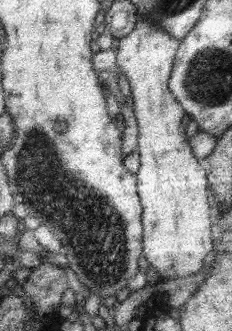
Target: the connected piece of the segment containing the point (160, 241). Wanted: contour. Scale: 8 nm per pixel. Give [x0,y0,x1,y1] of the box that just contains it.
[117,18,211,280]

